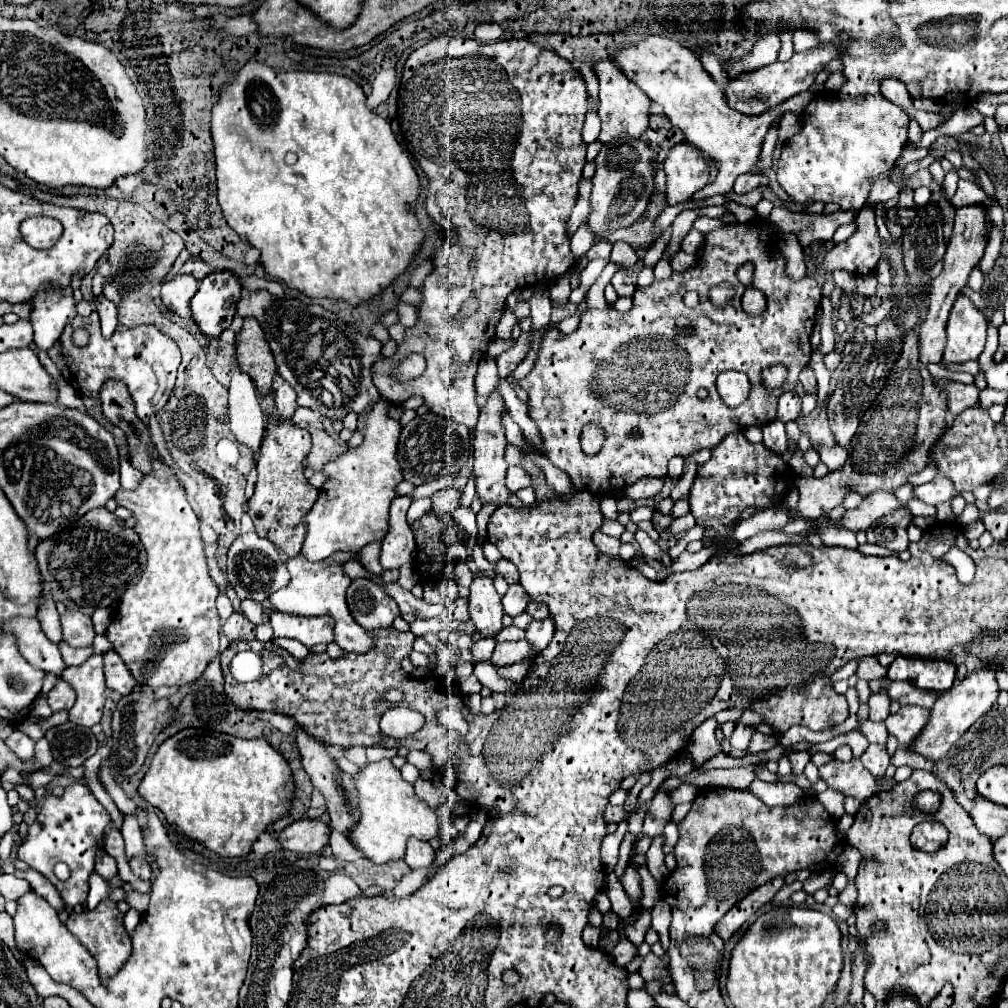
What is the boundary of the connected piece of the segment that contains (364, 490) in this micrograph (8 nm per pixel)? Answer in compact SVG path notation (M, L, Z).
M378 402L358 420L364 442L338 456L324 466L328 482L320 488L320 496L304 518L308 532L302 546L302 554L308 560L324 560L334 552L360 552L368 542L380 540L388 532L388 508L394 494L394 486L402 480L402 470L396 462L396 446L400 436L400 424L386 416L388 402Z

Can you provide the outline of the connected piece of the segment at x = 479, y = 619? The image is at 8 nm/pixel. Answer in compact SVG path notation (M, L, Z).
M476 576L470 584L468 614L476 624L482 638L488 638L502 630L502 604L494 590L492 578Z

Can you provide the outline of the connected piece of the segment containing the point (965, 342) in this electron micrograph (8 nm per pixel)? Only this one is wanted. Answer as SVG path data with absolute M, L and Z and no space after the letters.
M958 296L950 310L946 324L946 350L940 366L964 364L968 360L978 360L986 344L986 318L976 306L966 298Z

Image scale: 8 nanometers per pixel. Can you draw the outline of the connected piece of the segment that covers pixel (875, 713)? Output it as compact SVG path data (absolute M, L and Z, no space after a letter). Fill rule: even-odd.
M882 692L872 694L868 704L870 704L870 718L874 722L882 722L882 720L888 718L888 714L890 714L890 698L886 694L882 694Z

